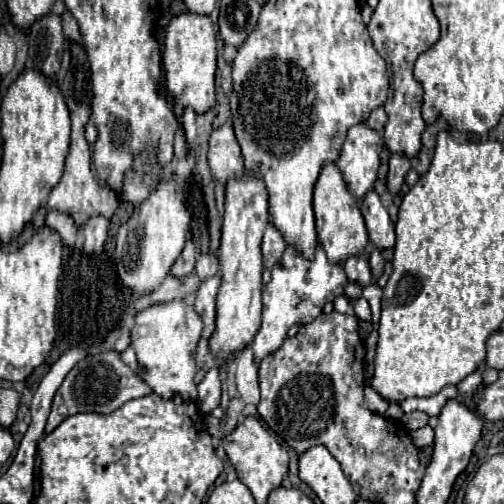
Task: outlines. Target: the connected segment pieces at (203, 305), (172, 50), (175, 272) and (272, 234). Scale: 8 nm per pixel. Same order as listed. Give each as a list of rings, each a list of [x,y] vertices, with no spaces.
[[[212,276],[212,278],[204,280],[204,284],[200,286],[198,296],[196,296],[194,308],[204,322],[204,330],[202,330],[204,338],[210,338],[214,332],[214,326],[216,326],[216,294],[218,294],[218,288],[220,288],[220,276]]]
[[[180,14],[172,18],[164,38],[164,54],[162,54],[164,90],[182,106],[192,108],[196,114],[204,114],[216,104],[214,92],[214,74],[216,74],[216,34],[208,16],[198,14]]]
[[[188,238],[188,242],[186,242],[186,246],[184,246],[184,250],[182,250],[182,254],[178,256],[178,260],[174,262],[174,266],[172,266],[172,276],[178,276],[178,278],[184,278],[184,276],[188,276],[188,274],[192,274],[194,272],[194,244],[192,244],[192,240]]]
[[[268,224],[266,226],[266,232],[264,232],[264,238],[262,238],[262,256],[264,256],[264,266],[266,268],[272,268],[284,254],[286,250],[286,242],[282,238],[282,234],[272,226]]]

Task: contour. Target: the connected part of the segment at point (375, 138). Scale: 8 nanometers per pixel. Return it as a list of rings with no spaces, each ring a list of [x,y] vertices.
[[[356,124],[346,134],[336,166],[340,168],[348,190],[358,200],[362,200],[366,192],[374,188],[382,144],[382,136],[370,130],[366,124]]]

